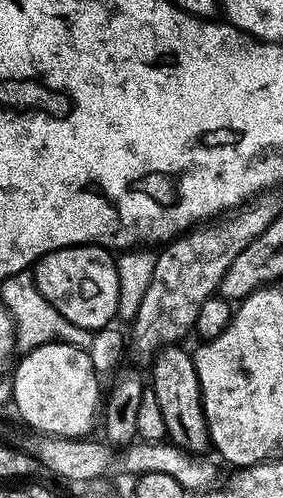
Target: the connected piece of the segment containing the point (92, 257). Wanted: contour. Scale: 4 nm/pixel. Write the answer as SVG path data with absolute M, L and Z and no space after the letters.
M89 243L62 247L40 257L34 264L33 274L41 297L45 297L45 301L65 317L65 321L81 329L92 333L100 331L103 327L112 326L118 316L119 268L116 256L108 248Z

